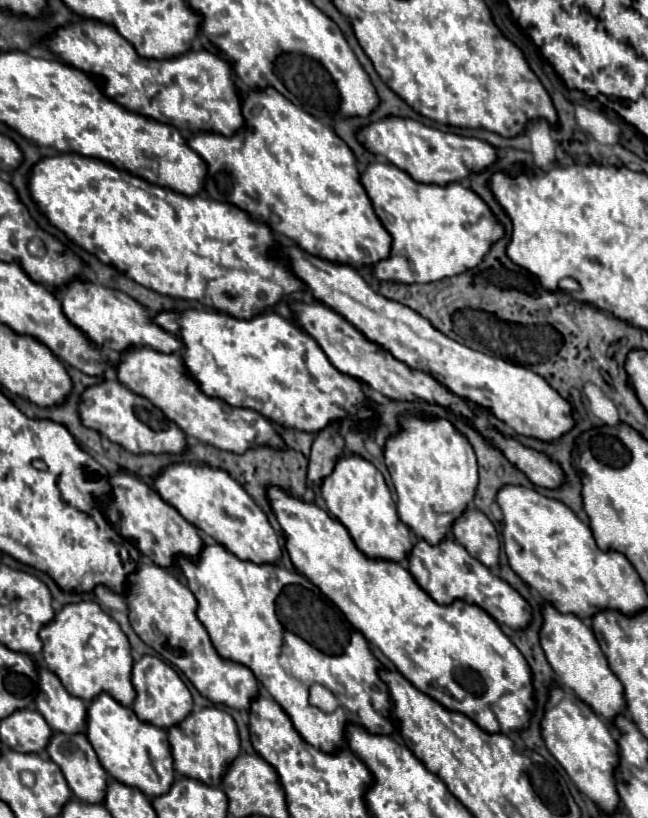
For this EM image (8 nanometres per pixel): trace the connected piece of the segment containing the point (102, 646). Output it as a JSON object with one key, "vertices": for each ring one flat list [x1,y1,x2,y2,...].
{"vertices":[[94,601,70,603,62,607,62,611,56,613,56,617,40,631,40,639,44,643,42,657,48,671,52,671,74,697,92,701,100,693,108,693,124,707,134,703,136,695,130,683,134,659,128,637]]}

